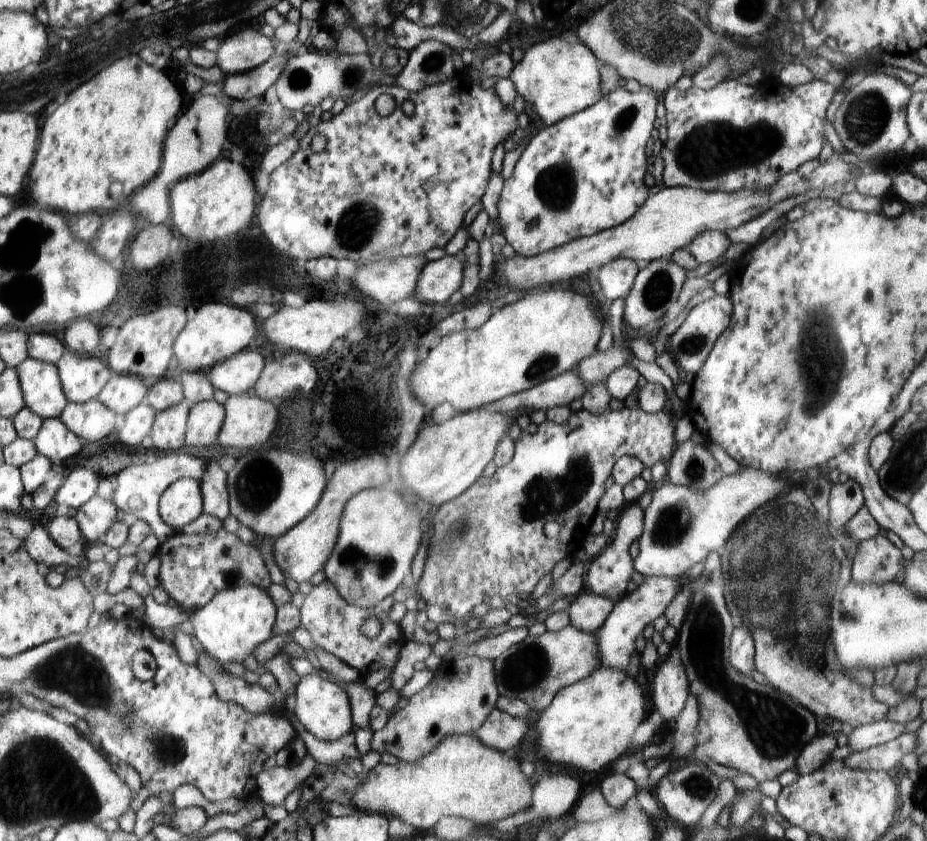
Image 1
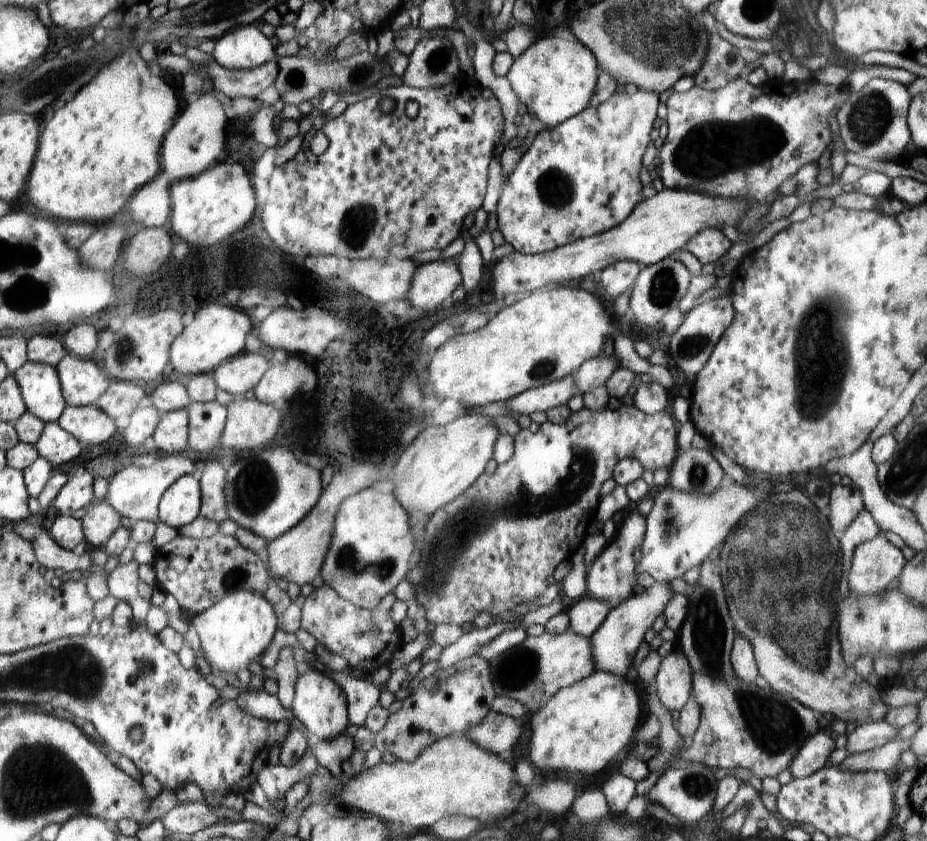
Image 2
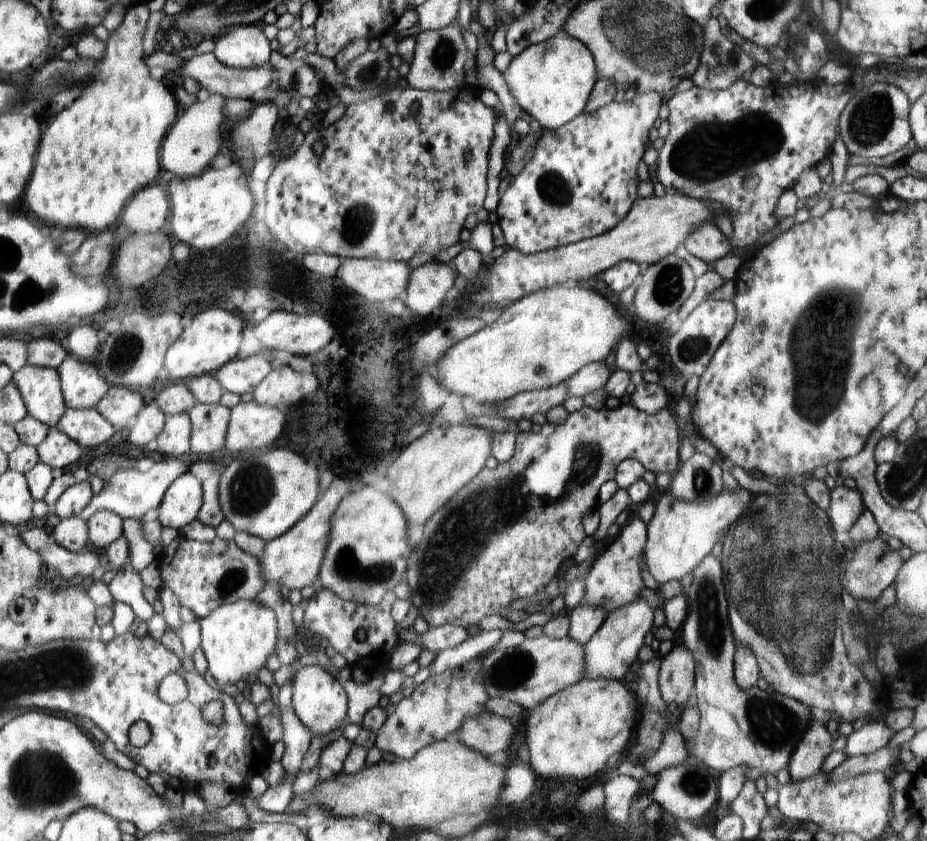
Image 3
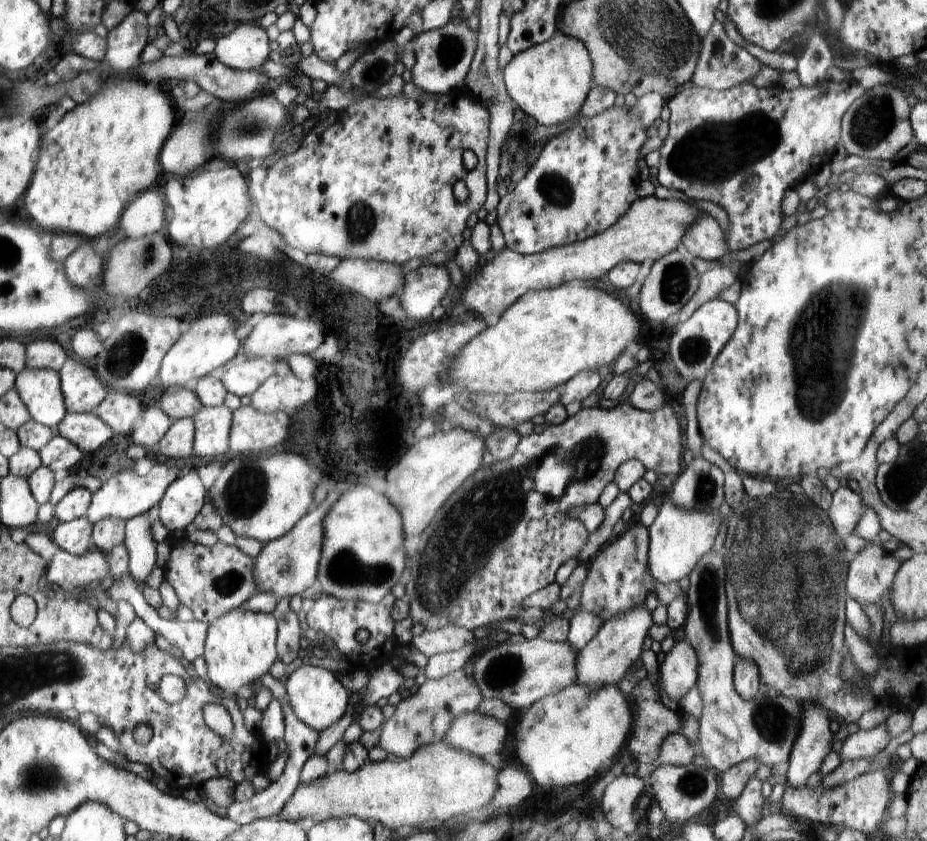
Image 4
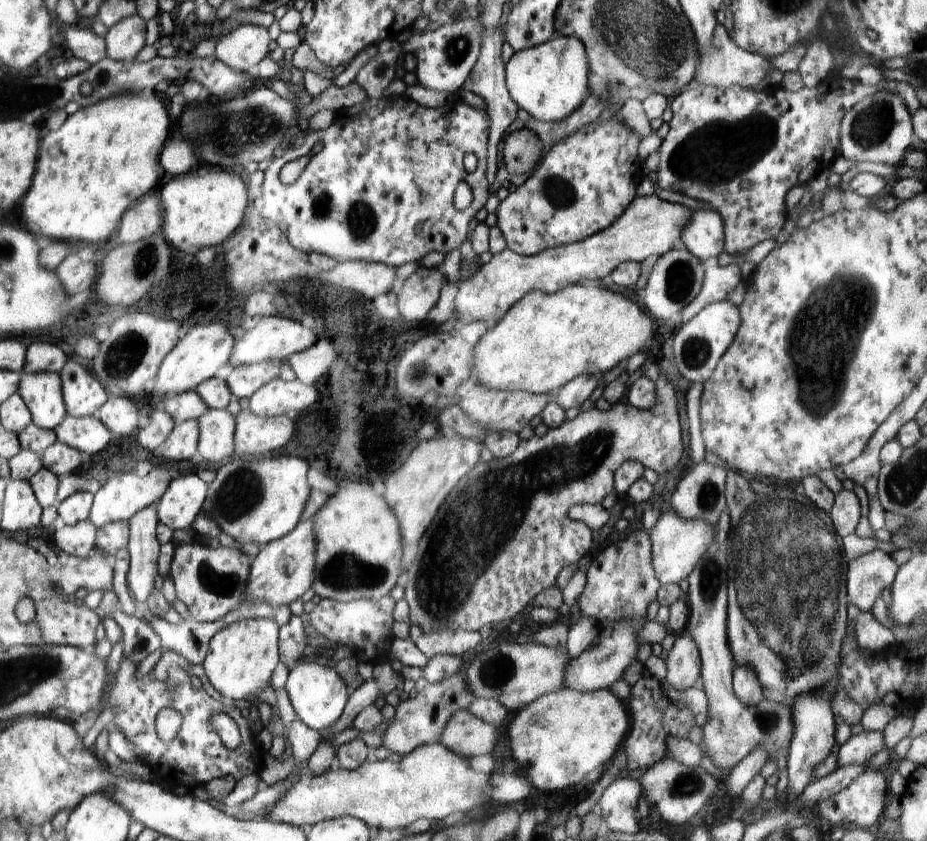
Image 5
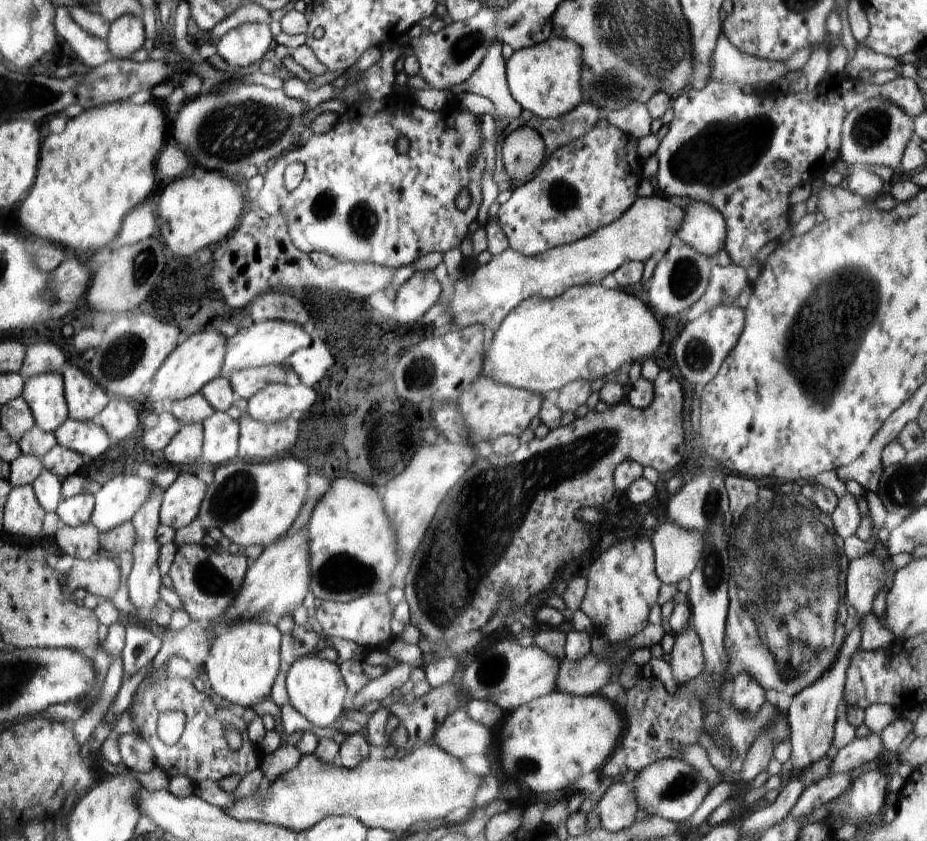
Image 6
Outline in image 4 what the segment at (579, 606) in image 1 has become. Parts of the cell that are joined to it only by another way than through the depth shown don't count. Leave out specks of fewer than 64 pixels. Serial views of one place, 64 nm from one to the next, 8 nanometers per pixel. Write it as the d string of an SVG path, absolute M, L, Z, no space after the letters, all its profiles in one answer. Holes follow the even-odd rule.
M579 608L569 622L568 644L572 646L574 652L579 653L588 646L590 640L598 634L602 626L604 626L604 621L601 616Z

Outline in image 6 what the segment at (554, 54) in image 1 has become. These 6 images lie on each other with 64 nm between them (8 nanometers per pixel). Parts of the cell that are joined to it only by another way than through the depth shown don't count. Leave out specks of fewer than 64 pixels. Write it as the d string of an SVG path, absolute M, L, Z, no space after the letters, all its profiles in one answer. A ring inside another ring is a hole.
M552 35L545 42L514 51L505 64L510 94L524 110L530 110L536 117L554 119L566 115L584 98L580 88L582 68L585 68L582 48L574 40Z

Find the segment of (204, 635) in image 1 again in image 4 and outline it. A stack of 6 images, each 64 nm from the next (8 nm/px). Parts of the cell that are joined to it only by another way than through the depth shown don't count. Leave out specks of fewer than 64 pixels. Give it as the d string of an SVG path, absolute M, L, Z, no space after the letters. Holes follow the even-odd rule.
M240 607L210 623L205 659L208 680L217 691L230 698L242 698L248 692L244 691L244 686L255 689L256 682L260 683L278 660L277 628L278 622L272 613L250 612Z

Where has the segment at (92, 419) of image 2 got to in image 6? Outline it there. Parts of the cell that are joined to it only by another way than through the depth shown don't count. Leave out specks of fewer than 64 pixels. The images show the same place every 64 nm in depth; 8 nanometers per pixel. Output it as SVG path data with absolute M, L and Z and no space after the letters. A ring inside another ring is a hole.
M70 418L55 433L64 448L94 458L108 452L113 442L108 430L92 420L82 422Z

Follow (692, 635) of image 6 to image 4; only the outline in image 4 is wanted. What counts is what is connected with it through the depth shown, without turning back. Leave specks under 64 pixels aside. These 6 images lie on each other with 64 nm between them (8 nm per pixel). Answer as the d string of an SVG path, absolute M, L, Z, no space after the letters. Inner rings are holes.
M678 640L661 660L659 685L663 698L677 706L686 693L696 686L700 658L688 640Z

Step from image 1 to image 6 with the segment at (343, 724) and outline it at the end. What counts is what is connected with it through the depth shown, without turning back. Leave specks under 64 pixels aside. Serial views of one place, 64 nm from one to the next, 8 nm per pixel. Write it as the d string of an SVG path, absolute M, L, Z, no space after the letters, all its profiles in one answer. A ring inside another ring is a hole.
M304 655L292 663L285 678L290 704L316 728L331 726L340 718L344 712L344 696L348 696L346 685L338 662L333 663L314 655Z

